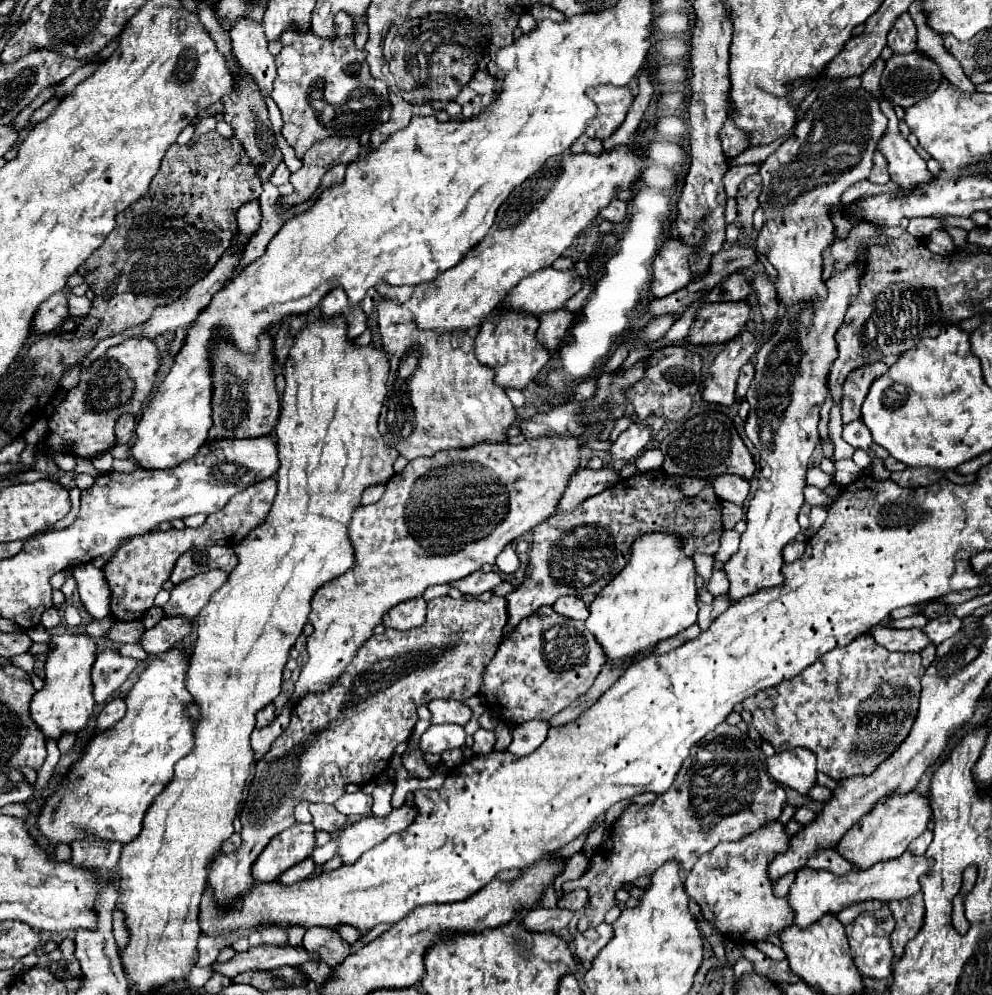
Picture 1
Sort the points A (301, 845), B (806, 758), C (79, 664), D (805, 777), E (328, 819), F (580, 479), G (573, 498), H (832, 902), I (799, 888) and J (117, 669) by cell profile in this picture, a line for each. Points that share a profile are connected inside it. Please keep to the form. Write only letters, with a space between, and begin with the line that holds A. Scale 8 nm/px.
A
B D
C
E
F G
H I
J

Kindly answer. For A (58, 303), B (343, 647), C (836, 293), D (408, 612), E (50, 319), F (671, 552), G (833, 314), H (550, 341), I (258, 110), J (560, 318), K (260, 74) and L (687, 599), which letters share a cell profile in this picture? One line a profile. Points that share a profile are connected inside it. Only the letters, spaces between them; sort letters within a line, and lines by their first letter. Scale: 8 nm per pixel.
A E
B
C G
D
F L
H J
I
K

